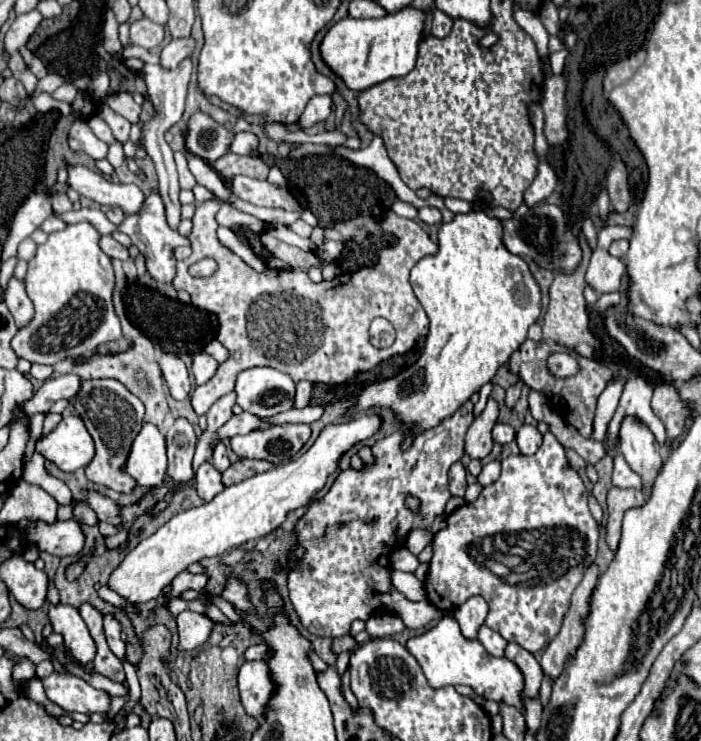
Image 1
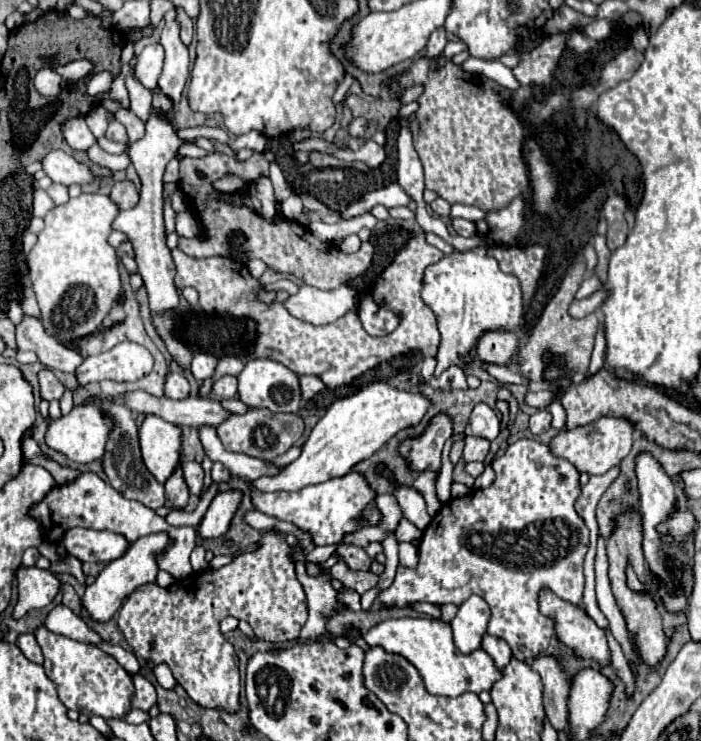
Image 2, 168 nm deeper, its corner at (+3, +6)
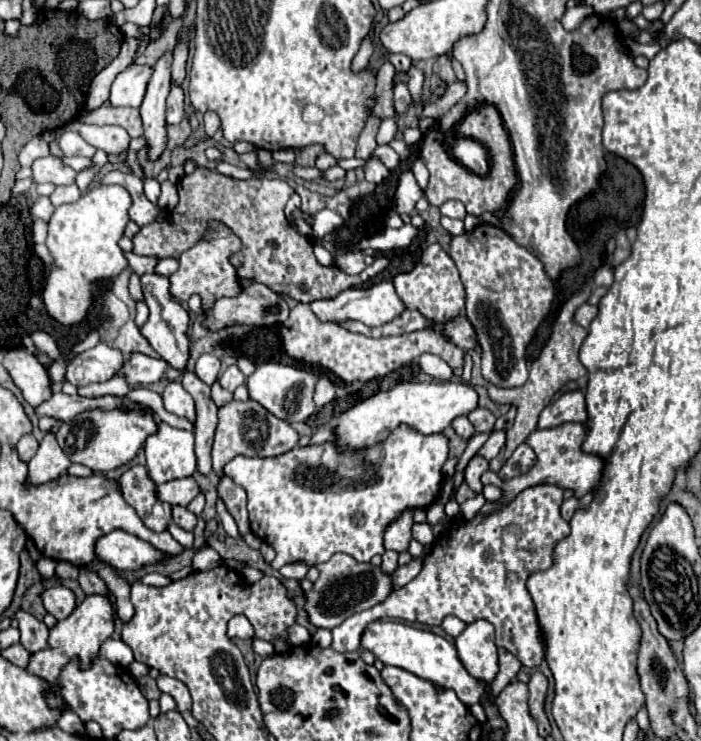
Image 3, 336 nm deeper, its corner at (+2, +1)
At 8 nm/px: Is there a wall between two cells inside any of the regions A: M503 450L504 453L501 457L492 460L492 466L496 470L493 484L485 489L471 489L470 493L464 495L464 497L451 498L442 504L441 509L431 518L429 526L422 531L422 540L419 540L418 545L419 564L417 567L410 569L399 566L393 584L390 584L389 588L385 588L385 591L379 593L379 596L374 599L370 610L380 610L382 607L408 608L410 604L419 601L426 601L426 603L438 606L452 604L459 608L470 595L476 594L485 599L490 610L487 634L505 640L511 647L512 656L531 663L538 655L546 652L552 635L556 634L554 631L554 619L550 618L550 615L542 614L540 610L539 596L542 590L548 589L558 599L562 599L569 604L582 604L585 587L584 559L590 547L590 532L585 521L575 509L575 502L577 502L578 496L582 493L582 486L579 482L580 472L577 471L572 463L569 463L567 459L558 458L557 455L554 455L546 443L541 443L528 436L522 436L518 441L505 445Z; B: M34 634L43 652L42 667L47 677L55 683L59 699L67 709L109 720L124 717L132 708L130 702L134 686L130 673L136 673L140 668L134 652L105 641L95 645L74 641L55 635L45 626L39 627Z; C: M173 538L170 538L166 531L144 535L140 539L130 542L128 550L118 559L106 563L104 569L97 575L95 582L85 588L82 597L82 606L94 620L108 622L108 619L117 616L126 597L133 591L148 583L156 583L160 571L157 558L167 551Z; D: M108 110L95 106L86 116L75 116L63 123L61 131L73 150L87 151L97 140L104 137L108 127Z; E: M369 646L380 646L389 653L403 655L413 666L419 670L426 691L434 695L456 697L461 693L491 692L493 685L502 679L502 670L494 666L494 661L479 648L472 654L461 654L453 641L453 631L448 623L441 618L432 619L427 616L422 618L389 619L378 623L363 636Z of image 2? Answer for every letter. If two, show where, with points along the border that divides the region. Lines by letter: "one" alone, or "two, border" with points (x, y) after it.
A: one
B: two, border (94, 645), (110, 654), (129, 673)
C: one
D: two, border (86, 116), (86, 125), (98, 139)
E: one

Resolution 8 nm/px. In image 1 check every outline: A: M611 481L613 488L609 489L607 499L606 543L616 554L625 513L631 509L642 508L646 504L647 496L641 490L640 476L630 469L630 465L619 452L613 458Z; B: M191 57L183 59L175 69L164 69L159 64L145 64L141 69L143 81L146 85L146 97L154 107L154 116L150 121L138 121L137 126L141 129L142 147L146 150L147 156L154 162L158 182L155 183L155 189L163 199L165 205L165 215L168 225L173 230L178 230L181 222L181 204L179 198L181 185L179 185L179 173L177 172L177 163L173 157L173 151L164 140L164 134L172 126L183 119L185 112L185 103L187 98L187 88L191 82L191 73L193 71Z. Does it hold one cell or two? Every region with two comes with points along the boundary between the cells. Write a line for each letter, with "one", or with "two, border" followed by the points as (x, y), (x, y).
A: two, border (613, 488), (632, 487), (640, 490)
B: one

